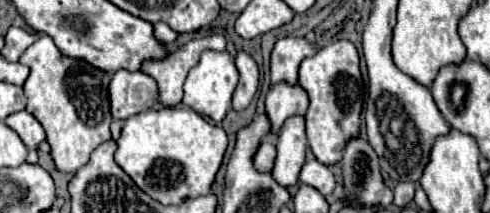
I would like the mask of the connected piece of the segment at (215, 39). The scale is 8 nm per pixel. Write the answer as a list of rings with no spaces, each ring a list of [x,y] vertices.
[[[214,33],[202,39],[192,39],[176,51],[170,51],[164,59],[148,59],[142,63],[142,71],[156,79],[164,107],[174,107],[182,101],[182,85],[186,75],[198,63],[204,49],[224,51],[226,37],[222,33]]]

